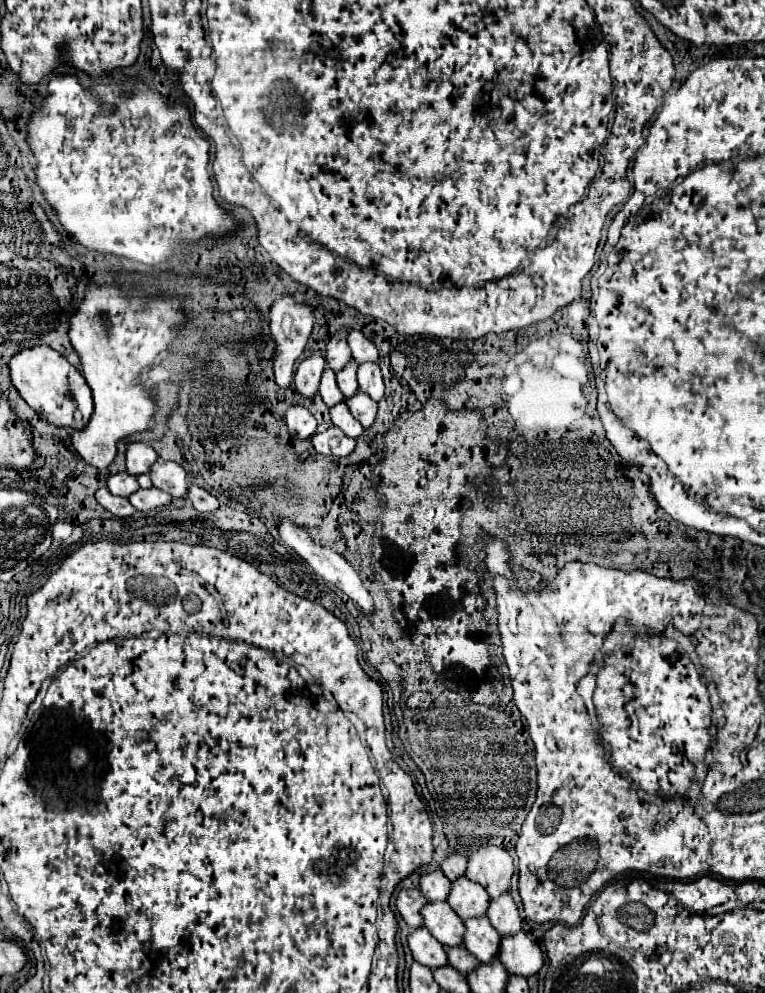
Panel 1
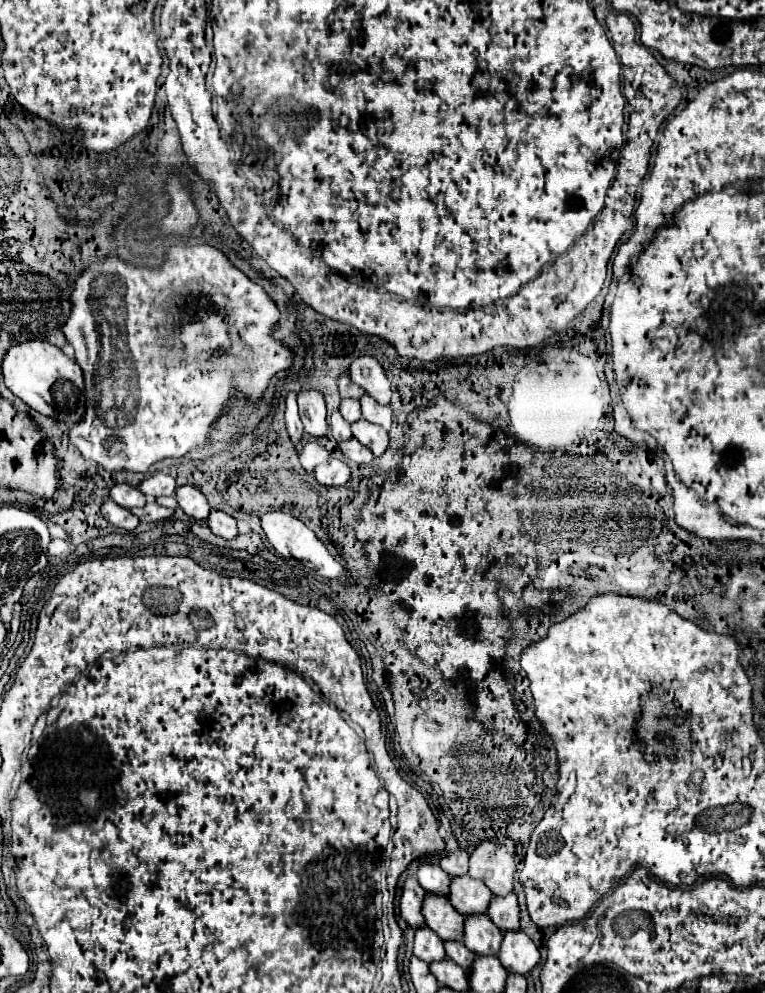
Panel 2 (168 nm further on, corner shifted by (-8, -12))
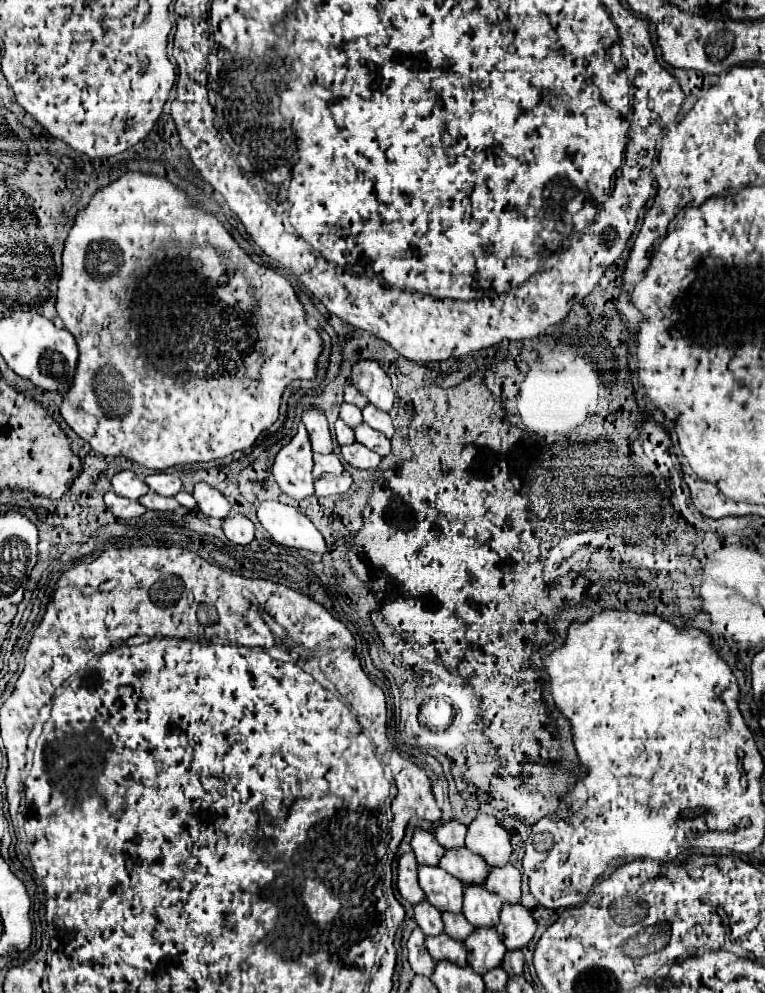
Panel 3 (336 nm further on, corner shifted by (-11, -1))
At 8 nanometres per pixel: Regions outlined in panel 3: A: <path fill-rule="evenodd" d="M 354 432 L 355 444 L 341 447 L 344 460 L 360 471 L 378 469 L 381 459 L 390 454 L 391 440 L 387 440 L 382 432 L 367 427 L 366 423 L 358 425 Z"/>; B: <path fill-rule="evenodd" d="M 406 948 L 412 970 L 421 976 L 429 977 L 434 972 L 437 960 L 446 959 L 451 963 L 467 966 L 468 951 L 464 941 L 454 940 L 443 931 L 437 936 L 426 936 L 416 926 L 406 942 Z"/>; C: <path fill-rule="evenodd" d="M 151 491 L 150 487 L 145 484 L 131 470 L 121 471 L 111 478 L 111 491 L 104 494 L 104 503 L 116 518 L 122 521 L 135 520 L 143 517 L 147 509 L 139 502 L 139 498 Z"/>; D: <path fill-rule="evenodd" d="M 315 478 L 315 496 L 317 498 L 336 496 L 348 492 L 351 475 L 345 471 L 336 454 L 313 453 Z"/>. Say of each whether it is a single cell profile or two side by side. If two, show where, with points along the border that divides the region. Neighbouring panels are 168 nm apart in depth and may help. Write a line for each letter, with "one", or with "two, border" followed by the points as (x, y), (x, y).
A: two, border (355, 442), (361, 443), (382, 457)
B: two, border (426, 936), (424, 945), (434, 961)
C: two, border (111, 491), (113, 490), (120, 495), (138, 500)
D: two, border (344, 470), (338, 477), (327, 474), (315, 480)

